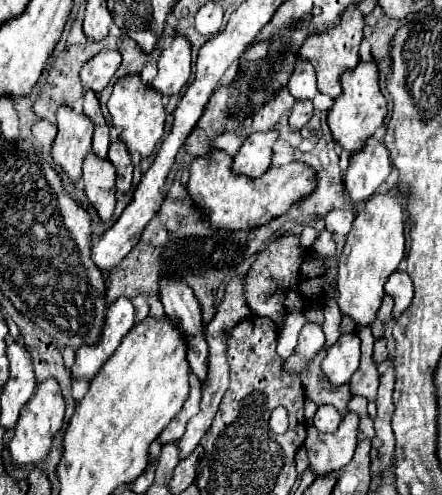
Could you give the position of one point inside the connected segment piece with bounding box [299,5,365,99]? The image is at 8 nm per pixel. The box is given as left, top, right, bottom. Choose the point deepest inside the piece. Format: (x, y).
(330, 53)

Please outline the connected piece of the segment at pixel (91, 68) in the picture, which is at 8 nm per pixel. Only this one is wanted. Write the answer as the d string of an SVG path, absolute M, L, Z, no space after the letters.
M105 49L93 55L79 71L85 89L101 93L107 87L107 83L111 81L111 77L115 75L119 65L121 65L121 53L117 49L115 51Z

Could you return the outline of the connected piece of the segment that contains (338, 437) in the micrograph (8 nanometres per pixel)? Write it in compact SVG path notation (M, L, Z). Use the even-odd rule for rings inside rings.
M347 413L335 433L321 433L315 427L307 429L305 447L309 453L309 467L315 475L325 475L345 467L355 453L359 437L359 417Z

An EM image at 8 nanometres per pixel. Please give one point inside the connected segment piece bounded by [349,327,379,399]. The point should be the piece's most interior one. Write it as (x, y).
(365, 381)

